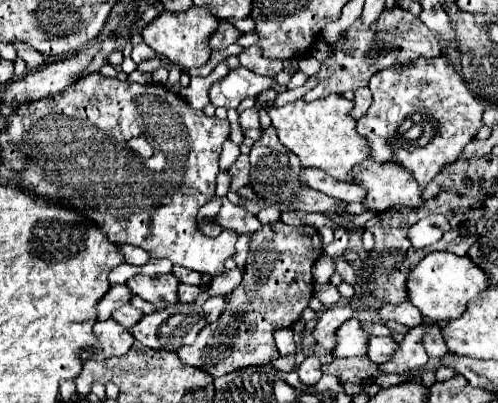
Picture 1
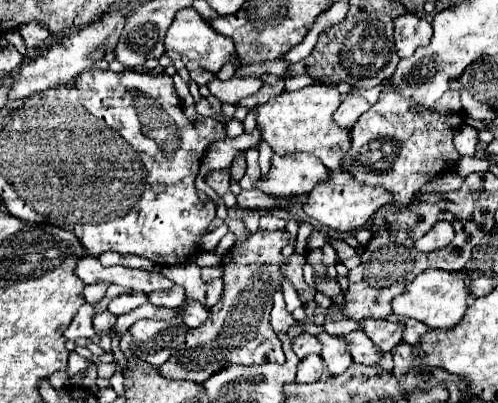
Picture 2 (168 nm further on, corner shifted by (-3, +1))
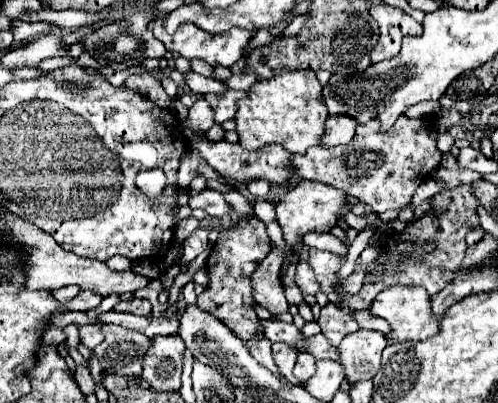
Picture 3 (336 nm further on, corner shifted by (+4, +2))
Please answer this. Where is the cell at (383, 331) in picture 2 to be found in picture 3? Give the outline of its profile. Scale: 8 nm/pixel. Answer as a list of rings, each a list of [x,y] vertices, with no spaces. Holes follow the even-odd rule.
[[[359,329],[345,337],[337,349],[345,381],[353,385],[363,379],[373,379],[381,365],[381,351],[385,345],[383,333],[369,329]]]

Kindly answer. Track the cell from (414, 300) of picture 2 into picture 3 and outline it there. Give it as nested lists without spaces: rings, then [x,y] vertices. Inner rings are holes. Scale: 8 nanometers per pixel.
[[[389,287],[383,289],[377,299],[371,305],[371,315],[381,317],[389,323],[391,331],[385,335],[387,345],[395,343],[395,341],[425,341],[429,337],[433,337],[439,331],[439,317],[435,317],[431,313],[431,301],[429,295],[423,287]]]

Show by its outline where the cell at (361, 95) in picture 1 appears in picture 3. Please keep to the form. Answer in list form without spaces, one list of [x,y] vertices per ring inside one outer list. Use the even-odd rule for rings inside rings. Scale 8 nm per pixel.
[[[331,115],[325,121],[325,133],[321,137],[321,147],[345,145],[353,139],[353,119],[347,115]]]

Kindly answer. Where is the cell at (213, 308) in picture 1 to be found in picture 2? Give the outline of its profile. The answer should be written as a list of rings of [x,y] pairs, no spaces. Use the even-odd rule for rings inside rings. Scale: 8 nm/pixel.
[[[190,302],[190,304],[186,306],[186,310],[182,312],[182,320],[186,322],[186,326],[198,328],[198,326],[202,326],[202,324],[206,322],[208,310],[210,310],[210,308],[200,306],[200,302]]]

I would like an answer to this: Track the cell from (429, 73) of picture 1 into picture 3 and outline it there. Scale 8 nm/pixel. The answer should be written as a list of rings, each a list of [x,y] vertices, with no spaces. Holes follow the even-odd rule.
[[[401,115],[385,133],[377,127],[377,121],[371,119],[369,123],[357,127],[349,145],[337,145],[331,149],[313,147],[303,155],[291,155],[289,161],[295,169],[293,181],[319,181],[337,187],[353,199],[373,207],[375,213],[403,209],[409,205],[417,187],[439,167],[441,153],[429,135],[429,117],[409,119]]]

